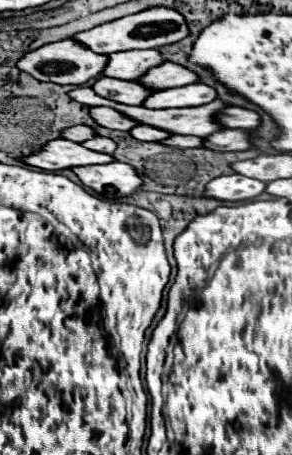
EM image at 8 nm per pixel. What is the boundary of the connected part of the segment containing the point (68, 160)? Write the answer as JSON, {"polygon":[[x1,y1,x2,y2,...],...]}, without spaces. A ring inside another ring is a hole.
{"polygon":[[56,138,56,140,46,142,40,152,22,156,20,162,26,166,54,172,54,170,64,170,64,168,74,168,74,166,108,164,108,162,114,162,114,158,108,154,96,154,92,150,86,150,82,144]]}

